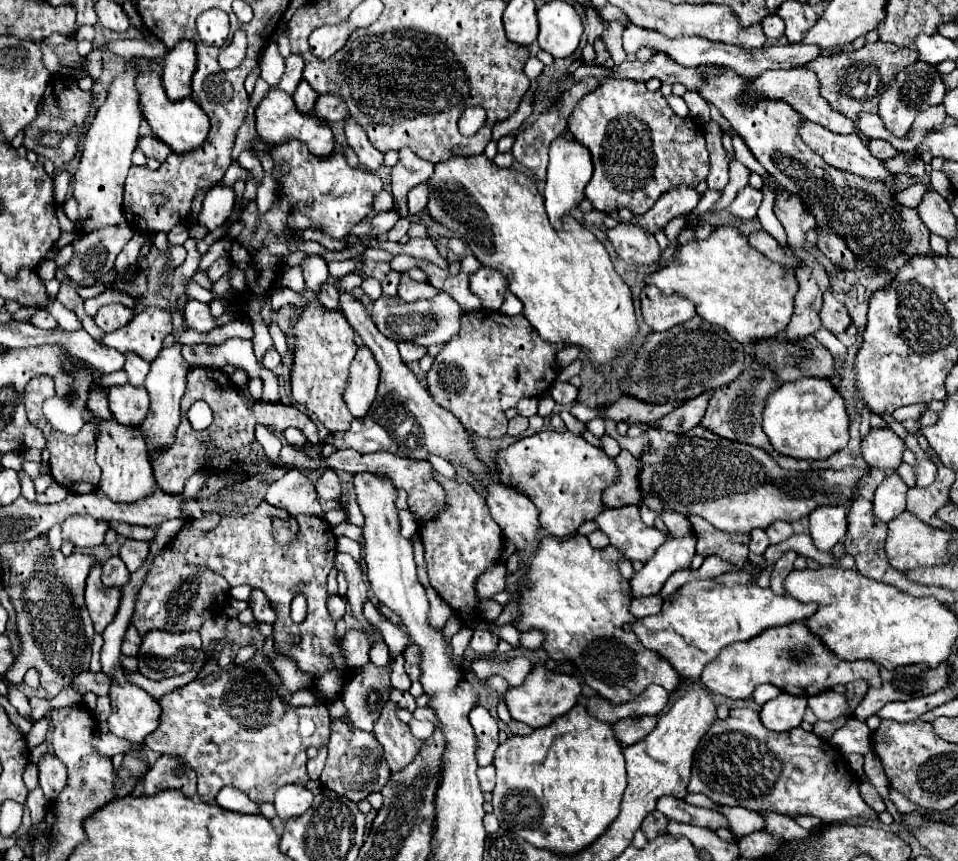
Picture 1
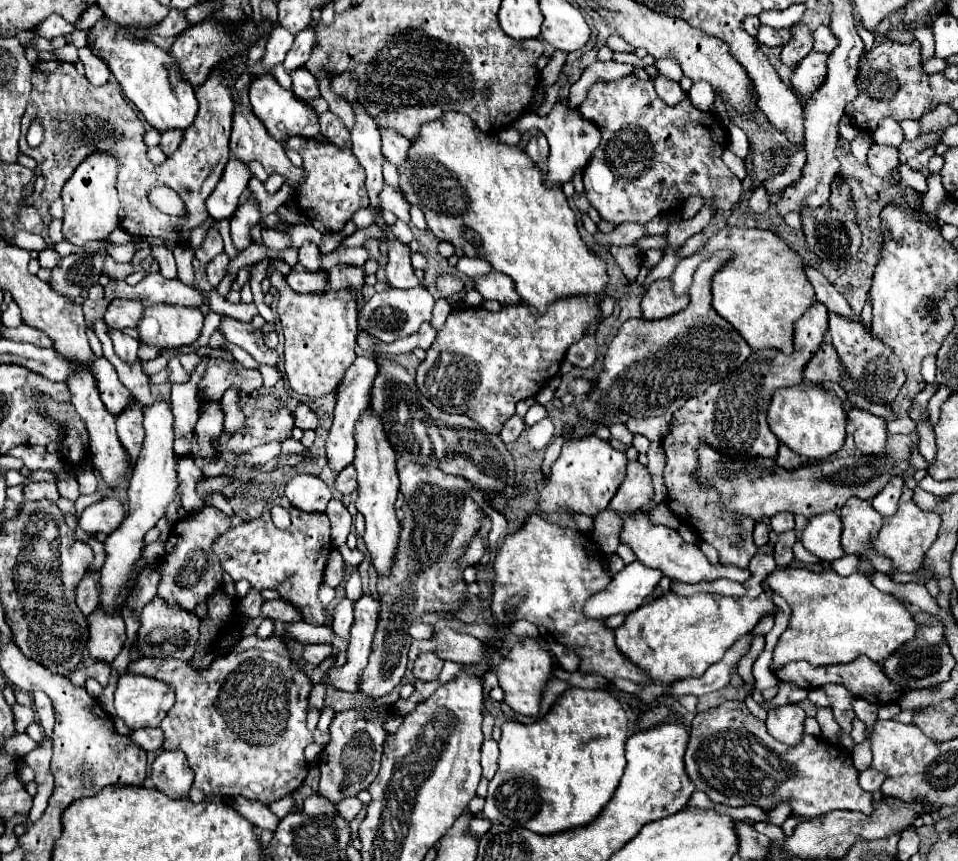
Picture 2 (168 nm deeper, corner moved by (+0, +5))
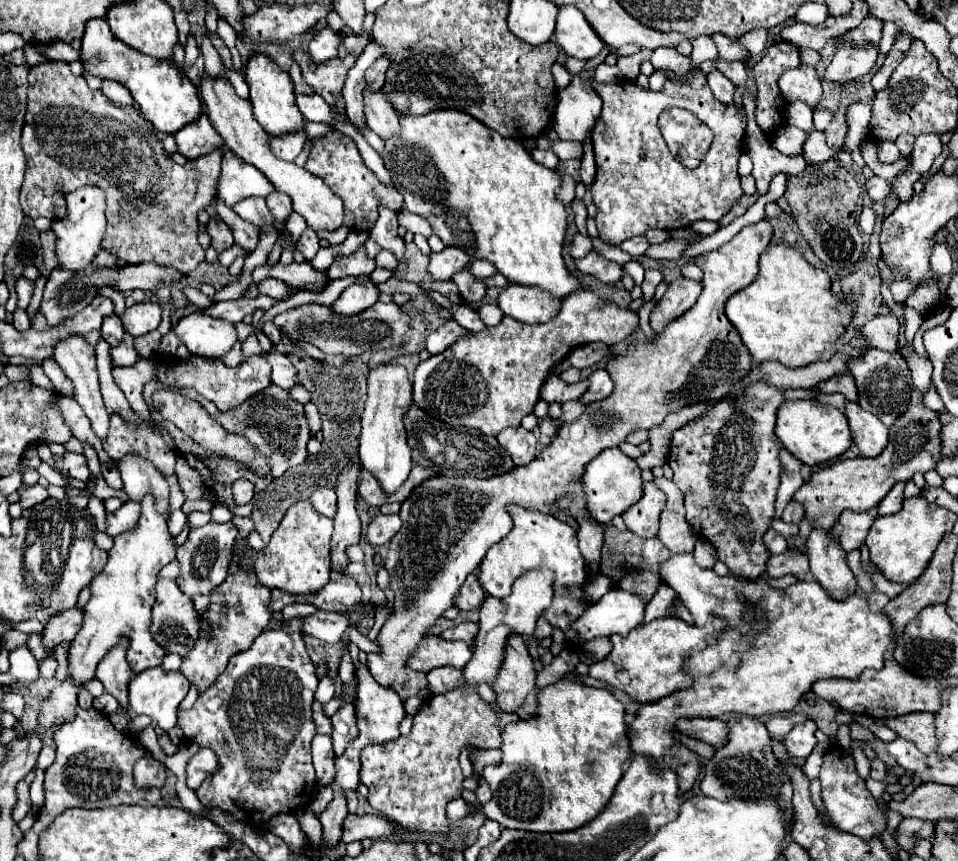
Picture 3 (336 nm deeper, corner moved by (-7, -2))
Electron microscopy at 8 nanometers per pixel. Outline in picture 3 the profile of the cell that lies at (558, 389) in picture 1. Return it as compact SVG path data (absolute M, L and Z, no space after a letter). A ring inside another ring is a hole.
M595 370L589 376L589 388L583 392L579 402L581 404L591 404L595 400L603 400L611 394L611 390L613 390L613 384L611 384L611 378L607 376L607 372L605 370Z

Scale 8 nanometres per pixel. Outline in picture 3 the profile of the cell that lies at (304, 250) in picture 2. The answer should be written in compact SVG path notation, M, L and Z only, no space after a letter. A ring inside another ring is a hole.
M307 228L307 230L301 234L301 238L297 240L297 250L299 250L307 260L315 258L315 254L317 254L317 250L319 250L319 238L317 238L315 230Z

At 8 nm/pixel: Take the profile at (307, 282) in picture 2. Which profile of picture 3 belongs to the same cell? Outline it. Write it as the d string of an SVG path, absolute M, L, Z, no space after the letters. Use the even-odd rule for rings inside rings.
M265 278L261 284L259 284L259 292L275 298L275 300L289 300L293 296L291 292L291 286L277 280L277 278Z

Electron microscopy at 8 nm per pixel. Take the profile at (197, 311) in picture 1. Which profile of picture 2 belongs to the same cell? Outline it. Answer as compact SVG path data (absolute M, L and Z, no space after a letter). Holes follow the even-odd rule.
M222 317L220 331L226 335L226 339L238 347L242 347L246 353L250 353L260 365L276 365L278 353L276 349L268 349L262 341L262 331L256 329L252 323L242 323L232 317Z

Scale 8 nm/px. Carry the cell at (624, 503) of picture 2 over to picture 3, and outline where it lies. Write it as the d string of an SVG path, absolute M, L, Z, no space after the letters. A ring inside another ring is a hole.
M643 482L643 496L621 516L631 532L641 538L653 538L659 532L659 514L665 506L665 494L653 484Z

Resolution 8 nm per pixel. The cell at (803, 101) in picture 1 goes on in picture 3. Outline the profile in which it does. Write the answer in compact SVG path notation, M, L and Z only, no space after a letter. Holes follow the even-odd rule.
M835 40L835 48L835 56L825 68L825 80L833 84L845 84L867 74L877 60L877 48L843 48L839 40Z

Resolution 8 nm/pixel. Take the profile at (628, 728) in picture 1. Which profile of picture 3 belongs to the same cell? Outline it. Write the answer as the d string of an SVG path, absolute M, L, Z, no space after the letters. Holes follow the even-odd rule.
M679 718L675 722L675 728L691 738L703 740L717 748L727 740L727 726L719 718Z

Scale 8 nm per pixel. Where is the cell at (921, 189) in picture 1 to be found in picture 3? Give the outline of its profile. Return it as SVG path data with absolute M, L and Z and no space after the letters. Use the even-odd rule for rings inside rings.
M864 207L859 217L859 225L866 234L873 232L874 225L877 221L877 215L870 207Z

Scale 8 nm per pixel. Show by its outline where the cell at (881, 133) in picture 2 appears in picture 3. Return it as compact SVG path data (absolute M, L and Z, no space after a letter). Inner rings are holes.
M879 142L877 154L879 154L879 160L885 162L885 164L893 164L893 162L897 162L901 158L901 152L895 146L895 142Z

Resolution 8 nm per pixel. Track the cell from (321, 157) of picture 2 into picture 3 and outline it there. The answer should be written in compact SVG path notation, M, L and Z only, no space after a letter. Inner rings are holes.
M333 132L327 138L317 138L313 142L313 150L307 158L305 170L323 178L323 182L333 190L333 194L337 194L343 200L345 226L349 226L349 228L363 228L363 230L373 228L373 224L377 220L377 206L379 206L381 194L385 194L385 202L391 210L403 208L403 196L399 192L391 192L389 188L379 184L375 174L363 164L355 142L349 136L343 136L339 132ZM379 190L383 190L383 192L379 192Z

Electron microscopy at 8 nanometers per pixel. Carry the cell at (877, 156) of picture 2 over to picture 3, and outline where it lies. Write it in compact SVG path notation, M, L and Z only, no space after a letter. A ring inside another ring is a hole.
M875 176L875 178L867 180L865 188L867 188L867 194L869 194L873 200L883 200L883 198L891 192L891 182Z

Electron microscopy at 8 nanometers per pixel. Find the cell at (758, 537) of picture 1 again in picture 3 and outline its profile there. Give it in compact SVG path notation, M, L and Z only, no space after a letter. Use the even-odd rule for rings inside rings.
M769 528L769 530L765 532L763 542L765 542L765 546L767 546L767 550L769 550L771 554L781 554L781 552L785 552L785 550L789 548L789 546L787 546L787 540L785 540L783 536L779 536L773 528Z

